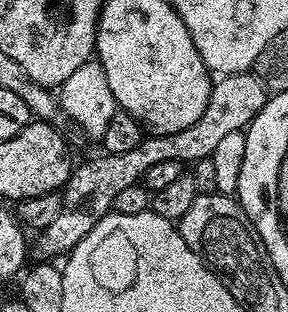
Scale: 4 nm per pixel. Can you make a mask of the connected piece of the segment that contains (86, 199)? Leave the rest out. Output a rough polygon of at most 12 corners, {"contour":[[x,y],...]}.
{"contour":[[225,74],[187,130],[72,169],[61,209],[40,229],[42,261],[64,257],[115,197],[158,162],[192,166],[248,129],[267,89]]}

